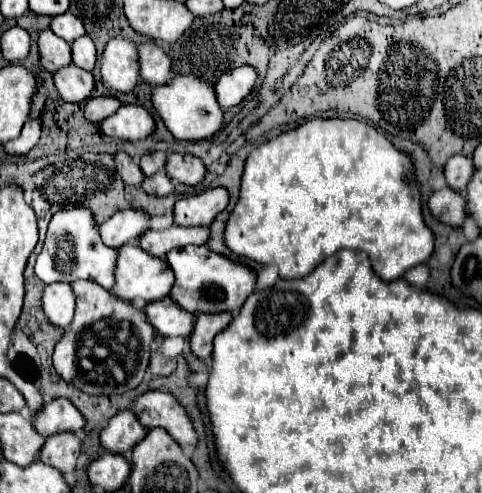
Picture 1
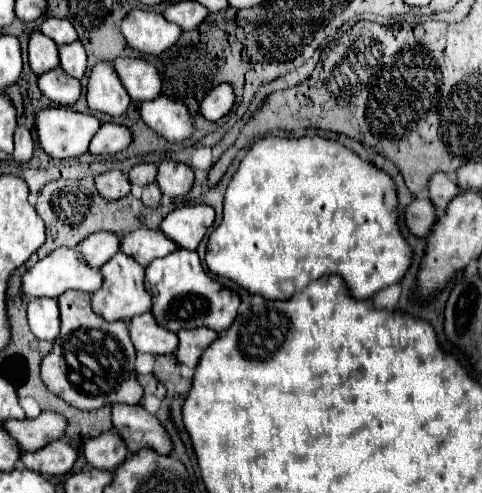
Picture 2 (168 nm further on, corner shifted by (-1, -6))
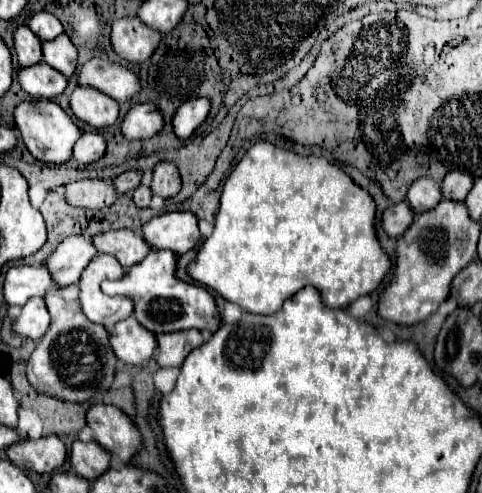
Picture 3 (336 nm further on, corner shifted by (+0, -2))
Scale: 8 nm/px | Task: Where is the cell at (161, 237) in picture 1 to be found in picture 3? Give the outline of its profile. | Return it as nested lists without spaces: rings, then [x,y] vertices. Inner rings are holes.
[[[128,230],[100,232],[92,238],[92,244],[98,250],[98,254],[112,254],[116,260],[120,260],[122,268],[126,270],[132,264],[144,260],[144,256],[150,252],[148,244],[144,244],[144,240],[140,240],[138,234]]]

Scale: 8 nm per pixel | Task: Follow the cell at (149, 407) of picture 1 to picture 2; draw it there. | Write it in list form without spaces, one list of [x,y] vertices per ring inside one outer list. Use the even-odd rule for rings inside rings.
[[[113,404],[113,428],[127,442],[129,454],[133,454],[145,446],[151,446],[159,454],[171,454],[173,452],[173,442],[171,442],[169,432],[159,422],[159,418],[155,414],[149,414],[141,404]]]

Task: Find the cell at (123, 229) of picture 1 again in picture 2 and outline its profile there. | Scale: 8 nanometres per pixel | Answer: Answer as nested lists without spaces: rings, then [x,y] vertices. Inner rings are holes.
[[[95,232],[87,236],[77,246],[77,250],[81,252],[81,256],[85,256],[87,264],[99,268],[109,262],[117,250],[121,250],[121,238],[115,232]]]

